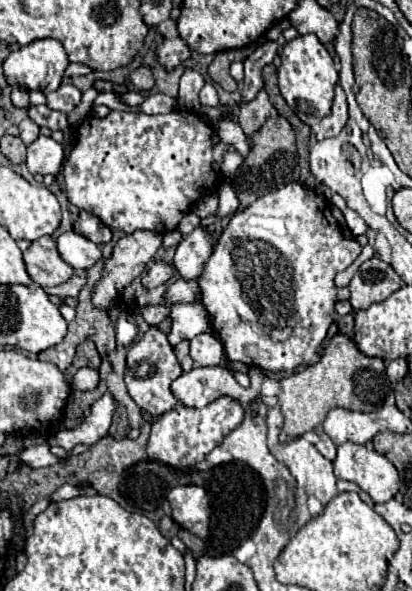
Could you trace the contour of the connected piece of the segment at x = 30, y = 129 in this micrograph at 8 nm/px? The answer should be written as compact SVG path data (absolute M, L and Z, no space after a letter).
M24 118L18 128L20 128L20 138L22 138L24 144L30 144L30 142L34 142L34 140L38 138L40 128L38 128L30 118Z

